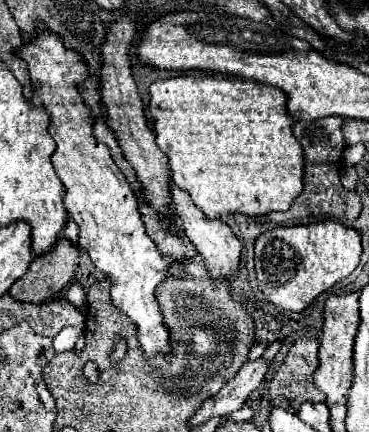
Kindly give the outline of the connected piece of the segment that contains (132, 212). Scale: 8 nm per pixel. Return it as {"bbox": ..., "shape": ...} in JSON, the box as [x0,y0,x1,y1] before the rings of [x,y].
{"bbox":[16,33,168,357],"shape":[[[40,33],[36,41],[24,43],[16,55],[28,63],[34,93],[50,115],[48,133],[56,141],[52,165],[66,187],[66,211],[80,227],[78,247],[88,251],[92,263],[112,281],[110,297],[114,305],[118,305],[118,309],[136,323],[144,355],[154,357],[156,353],[168,353],[168,329],[164,327],[164,317],[154,299],[154,289],[164,281],[168,261],[146,235],[136,197],[128,181],[122,177],[122,171],[112,161],[108,147],[98,145],[92,135],[92,111],[82,103],[76,89],[78,81],[88,77],[88,67],[80,55],[64,49],[60,39],[52,37],[52,33]]]}

